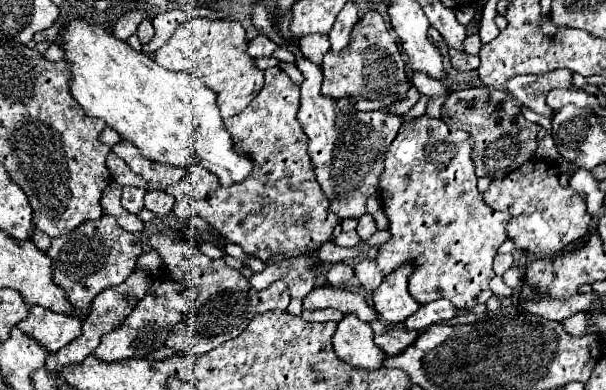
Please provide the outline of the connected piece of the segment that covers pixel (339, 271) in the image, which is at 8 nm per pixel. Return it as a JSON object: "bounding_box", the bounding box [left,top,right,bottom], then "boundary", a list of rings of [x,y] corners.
{"bounding_box":[327,263,355,285],"boundary":[[[335,263],[329,273],[327,273],[327,281],[329,285],[343,285],[347,279],[351,279],[355,275],[355,271],[349,265],[343,263]]]}

